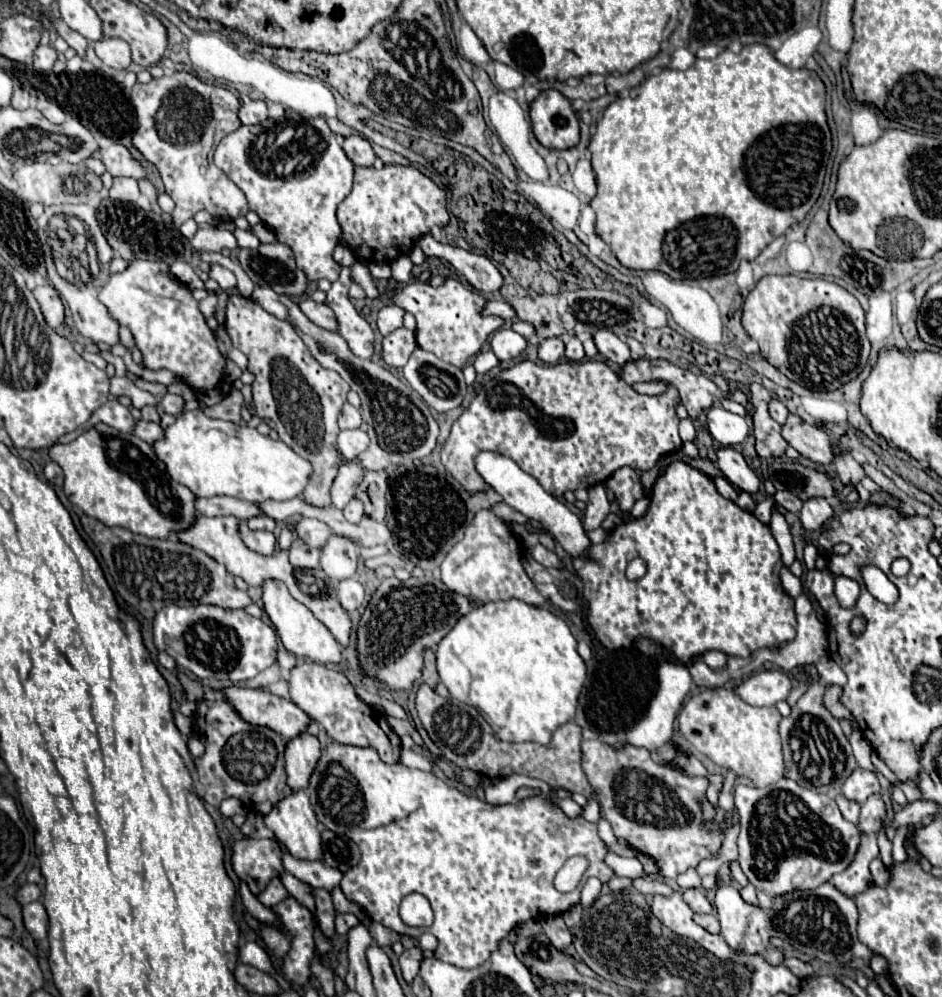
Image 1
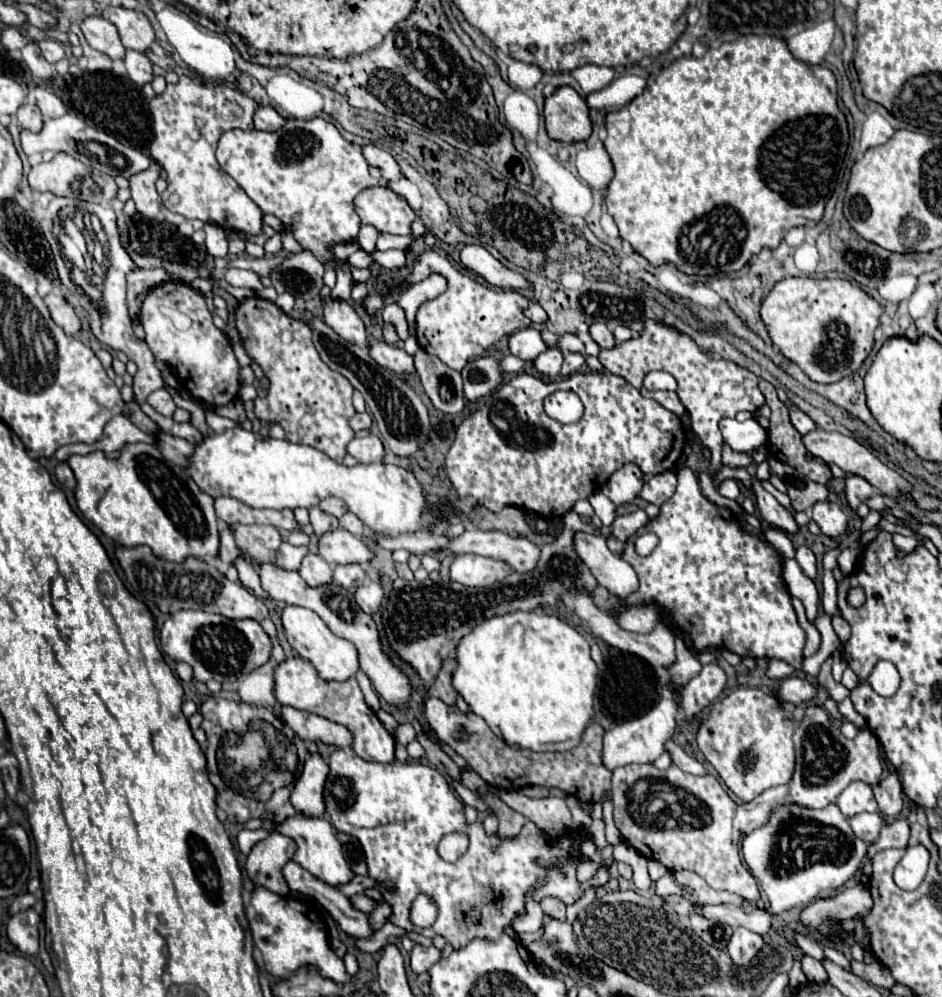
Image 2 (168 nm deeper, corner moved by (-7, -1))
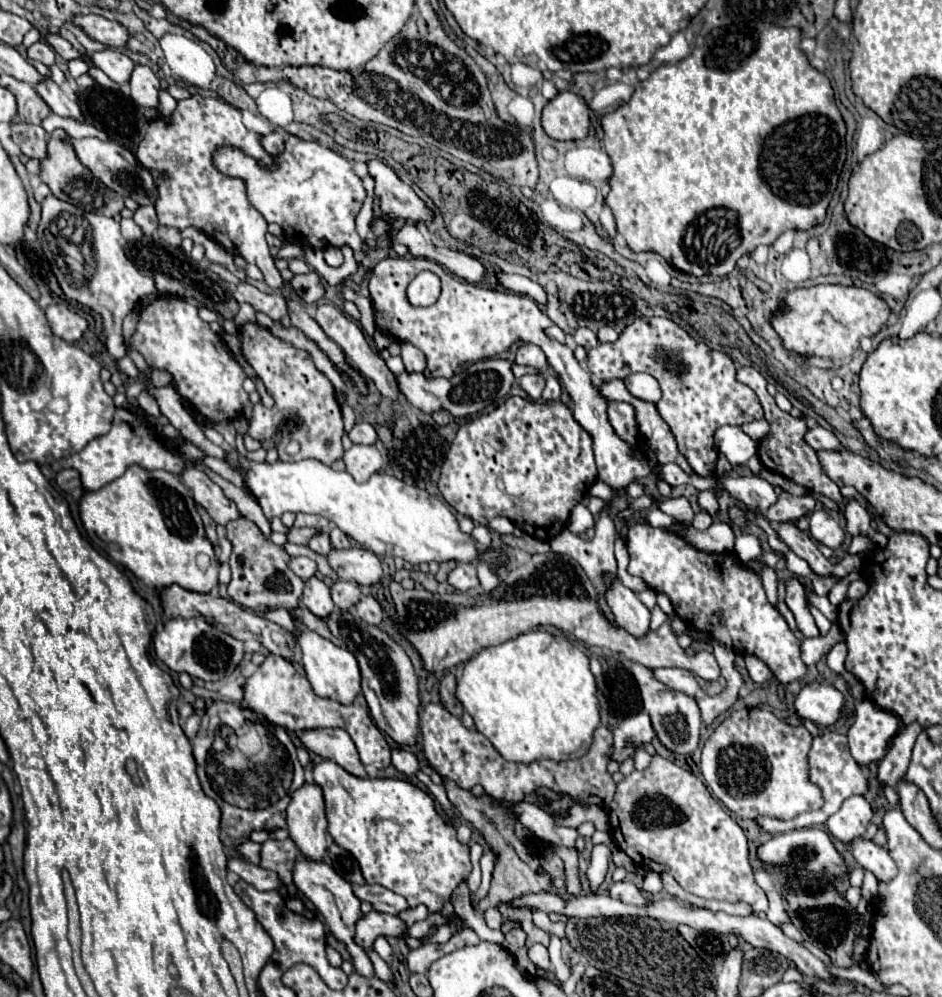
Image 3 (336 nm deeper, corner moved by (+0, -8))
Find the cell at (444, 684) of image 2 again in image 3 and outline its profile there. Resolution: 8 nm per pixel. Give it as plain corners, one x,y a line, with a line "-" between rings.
447,674
443,676
441,684
439,684
439,696
441,696
441,704
457,718
461,718
463,714
463,706
461,702
455,698
455,686
457,686
457,680
453,674

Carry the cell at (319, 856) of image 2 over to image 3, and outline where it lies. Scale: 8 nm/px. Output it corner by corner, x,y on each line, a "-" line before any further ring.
303,856
297,858
297,864
295,864
295,870
293,870
293,882
295,886
299,888
301,894
305,894
313,904
315,908
321,912
323,920
325,920
325,926
329,928
329,932
347,946
351,958
353,958
353,964
355,964
355,970
361,974
361,976
375,976
373,972
373,964
369,960
369,956
365,954
365,950
355,942
355,922
359,918
363,918
363,912
361,912
361,900
353,894
353,888
349,882
345,882
331,866
327,866
325,862
311,862
311,860
305,860

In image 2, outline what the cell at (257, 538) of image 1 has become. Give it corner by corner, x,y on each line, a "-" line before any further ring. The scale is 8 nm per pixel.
286,541
280,543
276,549
276,565
282,569
298,569
302,563
302,557
308,553
306,547
294,547

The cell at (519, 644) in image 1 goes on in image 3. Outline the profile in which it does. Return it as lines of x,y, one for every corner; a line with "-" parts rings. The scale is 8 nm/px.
531,630
503,644
481,650
465,664
455,694
465,712
473,716
477,730
491,740
505,760
513,762
529,764
539,758
581,758
593,742
593,732
599,728
597,684
589,670
589,658
565,636
555,636
545,630

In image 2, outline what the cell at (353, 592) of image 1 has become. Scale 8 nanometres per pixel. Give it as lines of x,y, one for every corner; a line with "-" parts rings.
366,581
364,585
360,585
360,587
356,589
356,595
354,595
354,597
356,597
358,607
360,607
364,613
374,615
374,613
378,611
378,607
380,607
380,601
382,601
382,597
384,597
384,591
382,591
380,583

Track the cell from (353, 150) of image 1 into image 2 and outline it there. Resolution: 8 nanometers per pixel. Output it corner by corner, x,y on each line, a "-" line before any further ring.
370,143
370,145
364,145
364,147
362,147
362,153
364,153
364,159
366,159
372,167
376,167
386,181
394,181
394,179
400,179
400,177
402,177
398,163
394,161
394,157
392,157
386,149
376,147
376,145

